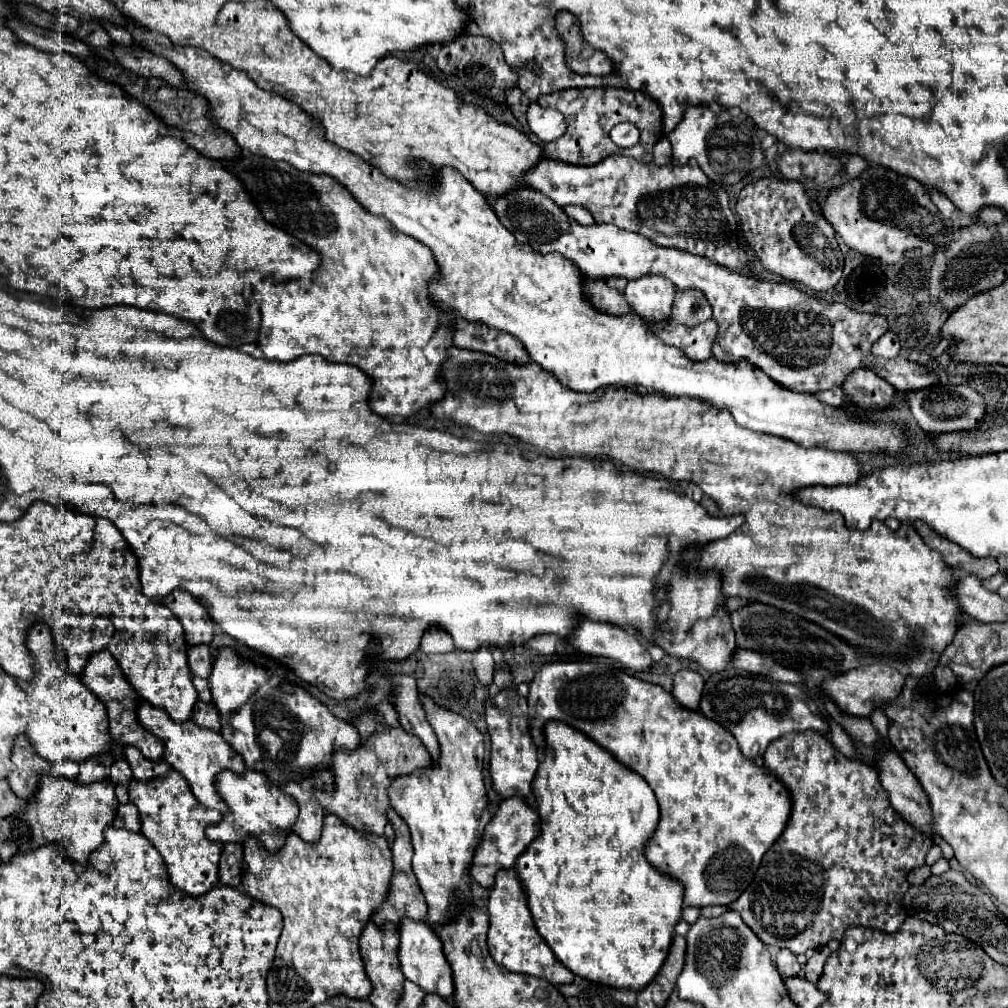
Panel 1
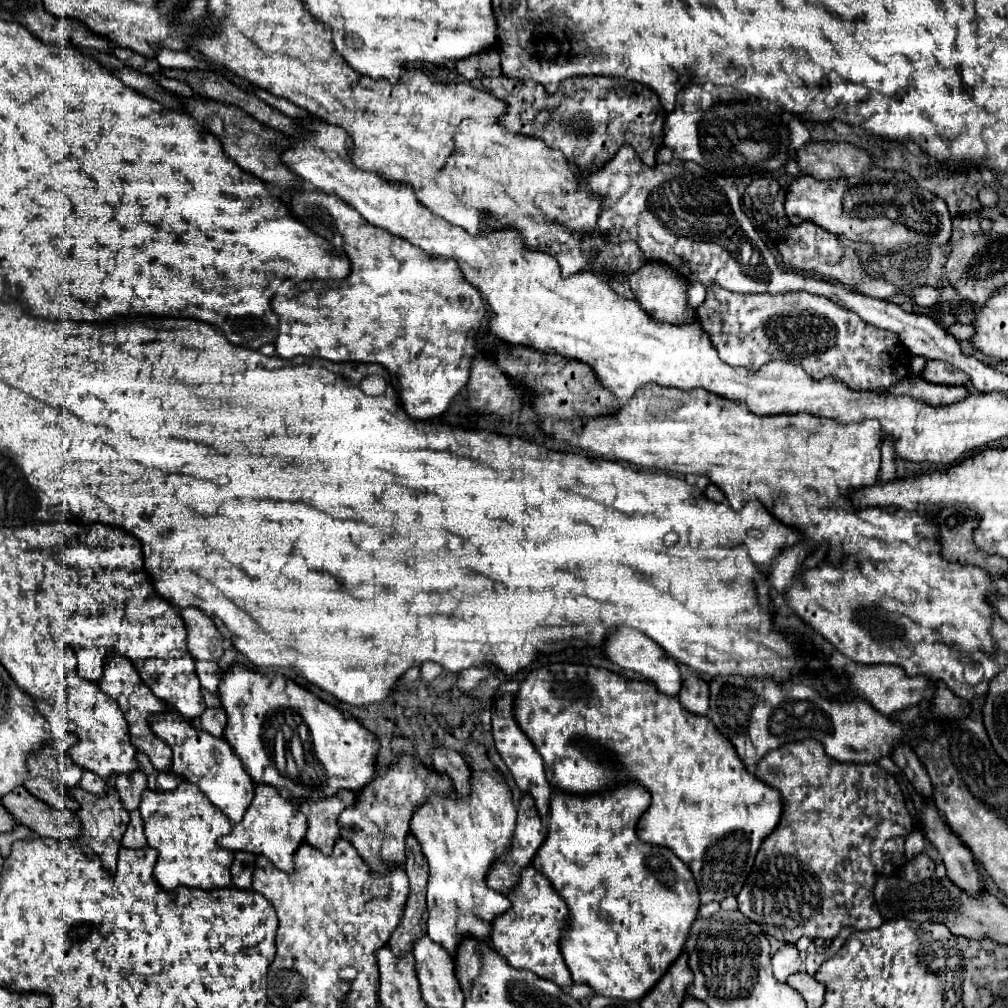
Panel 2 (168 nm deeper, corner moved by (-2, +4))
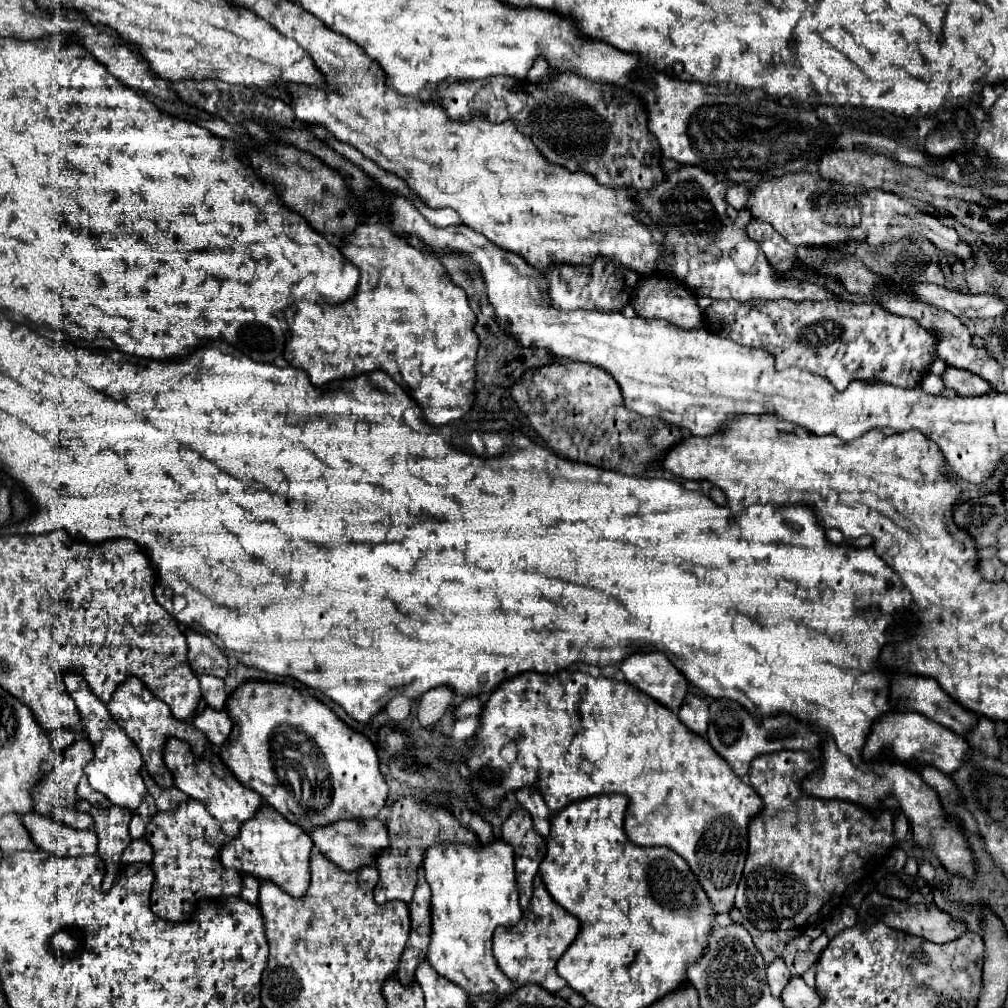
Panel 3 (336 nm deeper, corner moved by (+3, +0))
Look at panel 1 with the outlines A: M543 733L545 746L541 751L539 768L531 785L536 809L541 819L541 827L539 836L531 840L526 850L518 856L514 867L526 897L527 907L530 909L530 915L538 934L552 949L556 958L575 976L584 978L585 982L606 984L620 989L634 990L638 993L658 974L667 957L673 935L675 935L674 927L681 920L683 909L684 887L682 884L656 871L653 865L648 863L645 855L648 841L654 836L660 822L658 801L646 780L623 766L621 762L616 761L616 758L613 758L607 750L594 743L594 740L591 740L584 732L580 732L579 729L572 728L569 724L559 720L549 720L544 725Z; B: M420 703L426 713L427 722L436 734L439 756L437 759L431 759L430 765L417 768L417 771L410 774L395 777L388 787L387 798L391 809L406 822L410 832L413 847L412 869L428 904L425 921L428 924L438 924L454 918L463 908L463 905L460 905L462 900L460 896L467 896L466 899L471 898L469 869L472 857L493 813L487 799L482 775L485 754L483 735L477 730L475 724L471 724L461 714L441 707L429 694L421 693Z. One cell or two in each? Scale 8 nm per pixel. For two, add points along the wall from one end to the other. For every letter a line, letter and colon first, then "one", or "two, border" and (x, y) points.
A: one
B: one

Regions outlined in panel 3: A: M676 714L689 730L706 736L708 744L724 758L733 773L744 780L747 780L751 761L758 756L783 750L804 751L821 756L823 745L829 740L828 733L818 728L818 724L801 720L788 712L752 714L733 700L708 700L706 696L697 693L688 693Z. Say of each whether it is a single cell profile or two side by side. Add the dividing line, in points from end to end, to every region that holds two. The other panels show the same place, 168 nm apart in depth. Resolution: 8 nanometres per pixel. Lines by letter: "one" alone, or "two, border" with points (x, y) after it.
A: two, border (709, 700), (709, 724), (706, 729), (706, 735)

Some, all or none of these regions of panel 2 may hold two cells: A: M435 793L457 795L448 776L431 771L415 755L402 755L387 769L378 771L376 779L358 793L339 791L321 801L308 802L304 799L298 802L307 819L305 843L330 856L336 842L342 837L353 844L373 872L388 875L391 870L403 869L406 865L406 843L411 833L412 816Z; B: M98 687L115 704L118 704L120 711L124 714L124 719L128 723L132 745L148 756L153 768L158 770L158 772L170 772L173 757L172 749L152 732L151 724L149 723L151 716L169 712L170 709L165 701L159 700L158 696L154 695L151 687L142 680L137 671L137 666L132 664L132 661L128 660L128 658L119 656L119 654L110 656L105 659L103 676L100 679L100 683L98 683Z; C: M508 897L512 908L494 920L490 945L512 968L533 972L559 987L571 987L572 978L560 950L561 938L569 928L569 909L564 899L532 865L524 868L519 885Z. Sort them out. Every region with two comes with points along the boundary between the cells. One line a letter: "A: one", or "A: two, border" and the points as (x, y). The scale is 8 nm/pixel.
A: two, border (357, 793), (356, 801), (348, 805), (337, 818), (341, 836)
B: one
C: one

